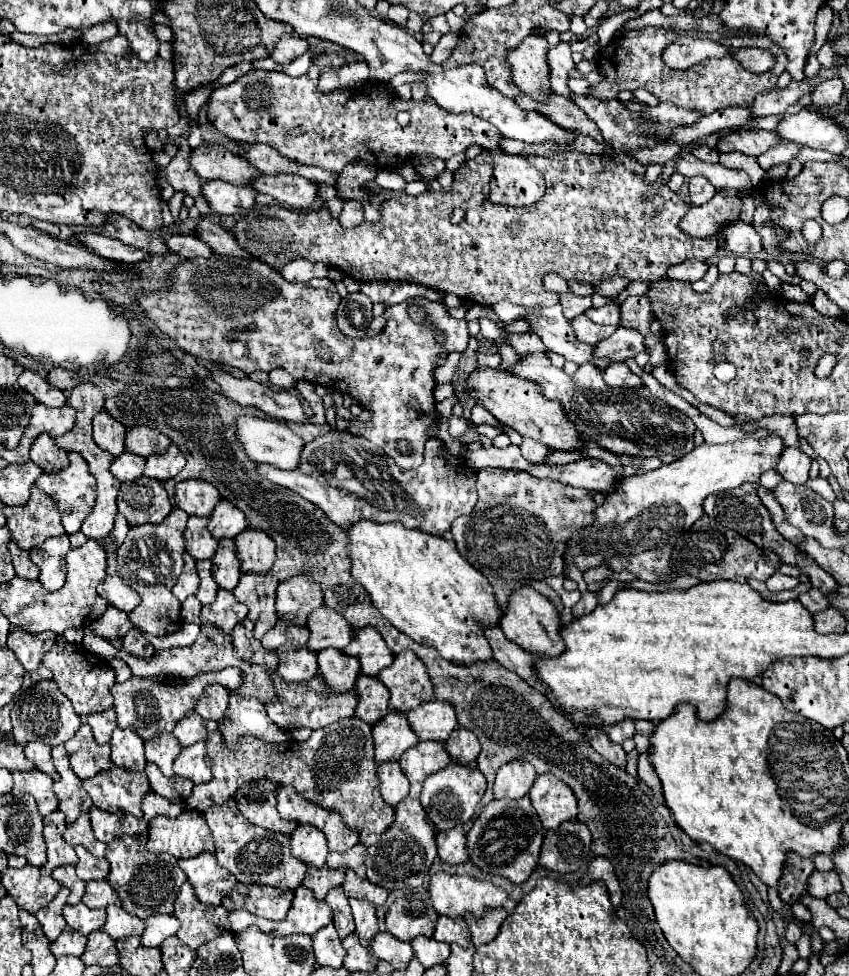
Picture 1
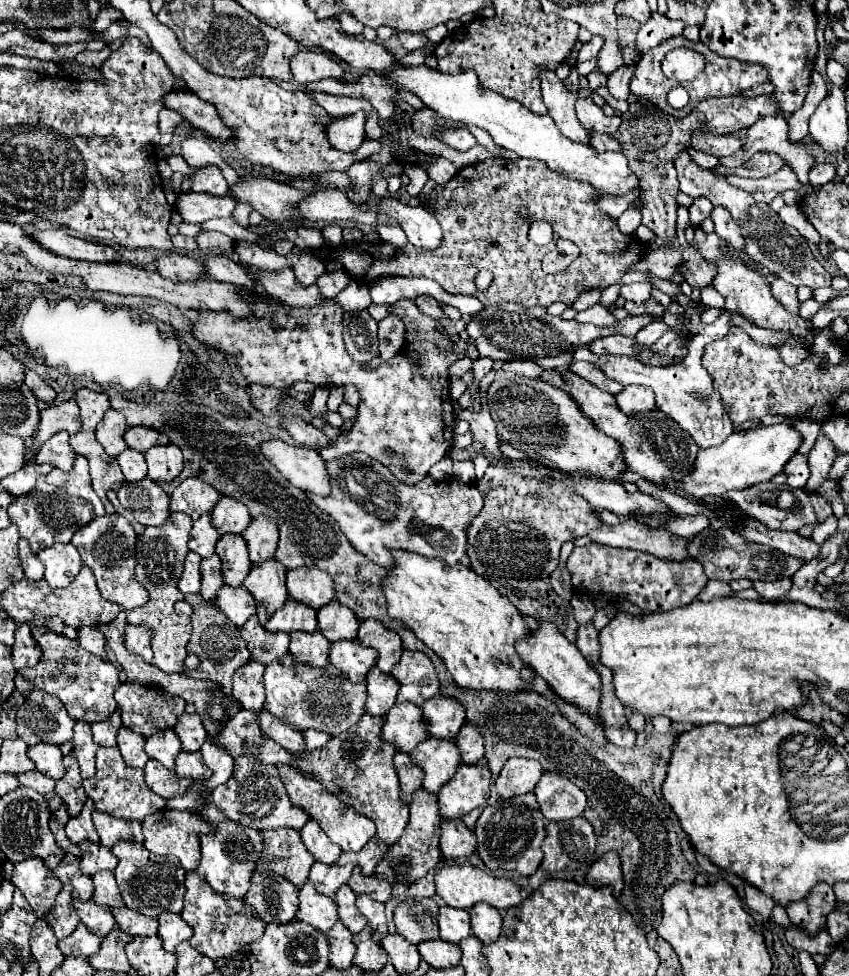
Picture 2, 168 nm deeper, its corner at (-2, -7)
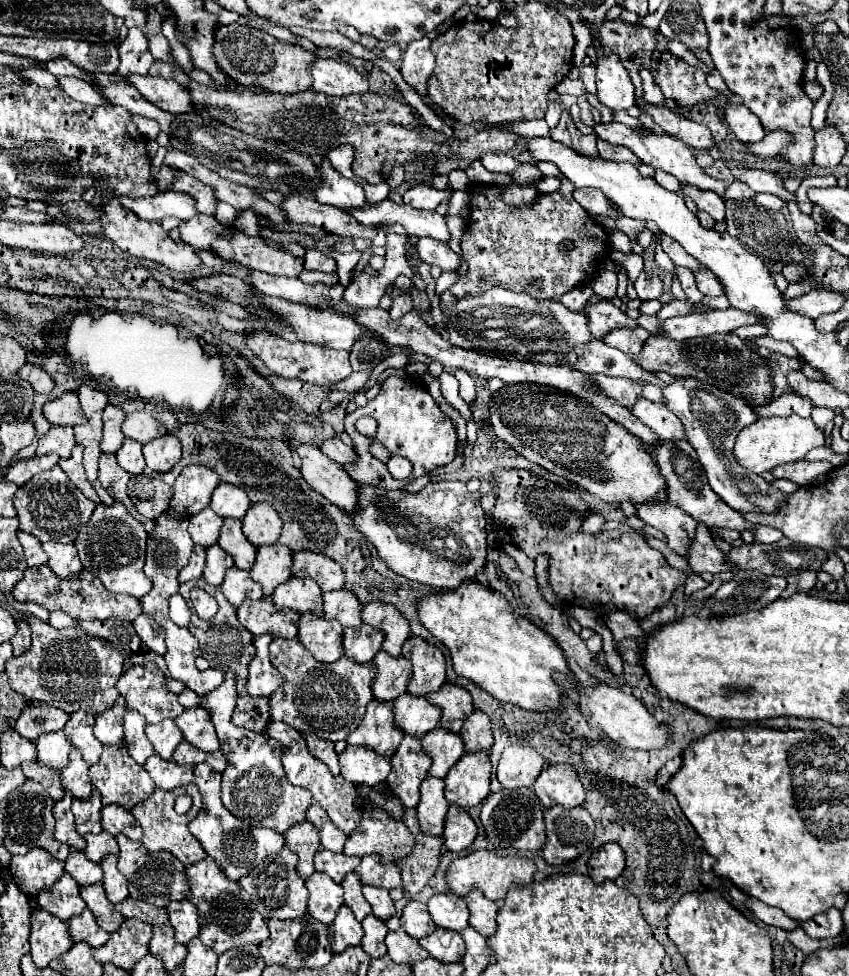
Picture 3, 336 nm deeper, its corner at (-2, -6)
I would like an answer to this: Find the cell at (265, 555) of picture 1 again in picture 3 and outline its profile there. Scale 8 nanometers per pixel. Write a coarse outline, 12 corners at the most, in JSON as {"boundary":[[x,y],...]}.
{"boundary":[[252,504],[242,532],[256,548],[276,544],[282,520],[268,504]]}

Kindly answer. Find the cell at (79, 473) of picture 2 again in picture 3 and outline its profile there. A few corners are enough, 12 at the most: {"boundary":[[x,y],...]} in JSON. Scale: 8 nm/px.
{"boundary":[[74,446],[68,460],[58,466],[86,498],[100,502],[82,468],[82,448]]}

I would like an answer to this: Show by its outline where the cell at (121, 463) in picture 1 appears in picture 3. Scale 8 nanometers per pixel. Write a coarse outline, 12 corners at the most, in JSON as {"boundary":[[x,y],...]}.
{"boundary":[[124,440],[116,452],[120,468],[136,476],[144,470],[142,444]]}

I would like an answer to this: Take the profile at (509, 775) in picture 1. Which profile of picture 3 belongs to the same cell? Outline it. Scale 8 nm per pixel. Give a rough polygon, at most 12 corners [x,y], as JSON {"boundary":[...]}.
{"boundary":[[526,746],[506,748],[498,762],[504,788],[532,786],[544,758]]}

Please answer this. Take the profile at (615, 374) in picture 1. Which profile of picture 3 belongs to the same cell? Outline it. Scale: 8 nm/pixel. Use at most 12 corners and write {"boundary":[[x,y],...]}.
{"boundary":[[660,402],[628,408],[662,440],[684,440],[680,420]]}

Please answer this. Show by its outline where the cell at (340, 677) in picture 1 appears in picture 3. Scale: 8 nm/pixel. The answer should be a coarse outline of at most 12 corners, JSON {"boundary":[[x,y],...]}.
{"boundary":[[346,628],[344,656],[366,664],[380,652],[384,634]]}

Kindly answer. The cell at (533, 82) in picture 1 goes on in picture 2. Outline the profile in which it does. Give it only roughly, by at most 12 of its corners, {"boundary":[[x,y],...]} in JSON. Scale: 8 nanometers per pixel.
{"boundary":[[542,69],[548,115],[570,141],[588,143],[572,93],[554,71]]}

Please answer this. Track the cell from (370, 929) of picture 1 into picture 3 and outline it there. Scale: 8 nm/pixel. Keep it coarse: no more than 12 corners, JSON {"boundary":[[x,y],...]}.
{"boundary":[[364,886],[372,914],[386,922],[396,914],[388,890]]}

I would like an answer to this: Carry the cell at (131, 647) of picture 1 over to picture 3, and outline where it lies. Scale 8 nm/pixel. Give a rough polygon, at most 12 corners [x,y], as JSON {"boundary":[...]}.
{"boundary":[[140,614],[134,630],[156,654],[164,654],[164,630]]}

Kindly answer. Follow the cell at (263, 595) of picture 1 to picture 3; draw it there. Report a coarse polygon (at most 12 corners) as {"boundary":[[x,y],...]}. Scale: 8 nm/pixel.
{"boundary":[[282,544],[258,548],[250,578],[270,598],[290,580],[292,554]]}

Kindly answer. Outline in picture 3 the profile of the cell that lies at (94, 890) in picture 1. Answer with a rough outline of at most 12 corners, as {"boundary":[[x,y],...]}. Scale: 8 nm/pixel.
{"boundary":[[118,856],[102,860],[104,890],[112,904],[128,898],[124,876],[116,868]]}

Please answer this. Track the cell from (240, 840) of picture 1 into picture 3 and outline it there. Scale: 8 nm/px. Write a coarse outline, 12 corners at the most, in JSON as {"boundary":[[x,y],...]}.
{"boundary":[[308,822],[284,832],[284,846],[298,856],[302,880],[314,874],[312,860],[320,846]]}

